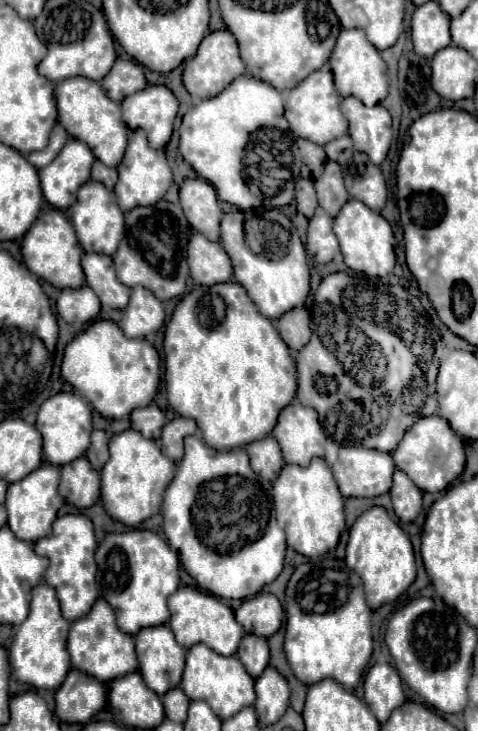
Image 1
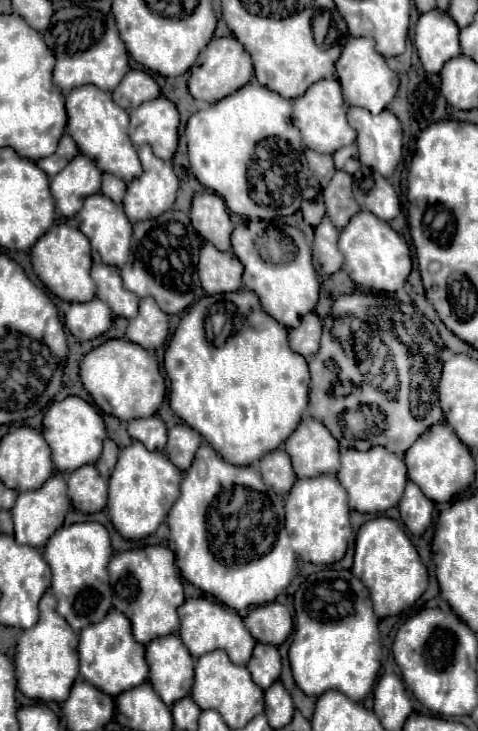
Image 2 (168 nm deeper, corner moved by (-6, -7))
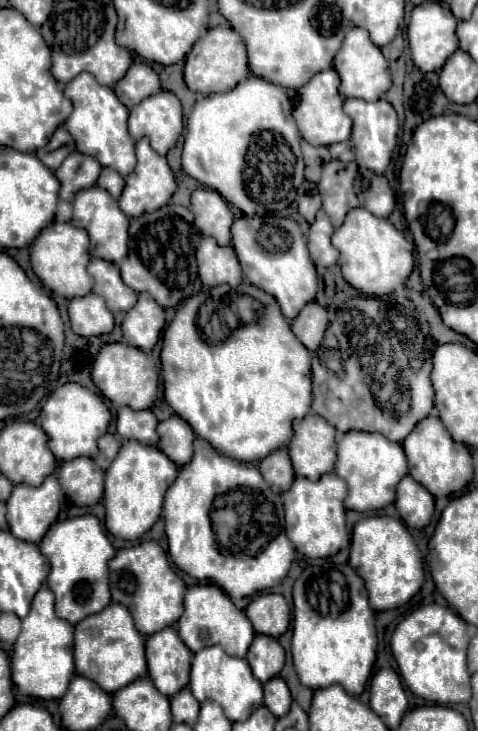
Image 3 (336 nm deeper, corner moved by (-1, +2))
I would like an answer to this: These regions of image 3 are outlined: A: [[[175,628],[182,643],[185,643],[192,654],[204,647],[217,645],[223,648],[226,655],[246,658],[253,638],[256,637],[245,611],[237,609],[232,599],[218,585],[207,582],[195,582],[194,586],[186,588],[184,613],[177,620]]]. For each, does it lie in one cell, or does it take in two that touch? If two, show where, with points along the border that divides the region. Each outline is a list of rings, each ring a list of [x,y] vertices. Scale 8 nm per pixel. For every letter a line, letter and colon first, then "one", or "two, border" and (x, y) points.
A: one

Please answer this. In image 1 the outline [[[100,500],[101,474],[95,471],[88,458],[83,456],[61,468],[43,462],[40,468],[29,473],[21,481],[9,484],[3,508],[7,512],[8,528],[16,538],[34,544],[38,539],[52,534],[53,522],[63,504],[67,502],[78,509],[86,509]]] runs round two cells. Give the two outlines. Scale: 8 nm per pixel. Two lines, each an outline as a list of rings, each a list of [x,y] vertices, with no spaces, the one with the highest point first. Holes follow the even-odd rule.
[[[78,457],[61,466],[59,493],[78,509],[92,507],[101,500],[101,474],[92,468],[87,457]]]
[[[43,462],[40,468],[29,473],[21,481],[8,485],[3,508],[7,512],[8,528],[16,538],[34,544],[38,539],[52,534],[53,522],[57,518],[58,510],[66,503],[59,493],[60,478],[61,468]]]

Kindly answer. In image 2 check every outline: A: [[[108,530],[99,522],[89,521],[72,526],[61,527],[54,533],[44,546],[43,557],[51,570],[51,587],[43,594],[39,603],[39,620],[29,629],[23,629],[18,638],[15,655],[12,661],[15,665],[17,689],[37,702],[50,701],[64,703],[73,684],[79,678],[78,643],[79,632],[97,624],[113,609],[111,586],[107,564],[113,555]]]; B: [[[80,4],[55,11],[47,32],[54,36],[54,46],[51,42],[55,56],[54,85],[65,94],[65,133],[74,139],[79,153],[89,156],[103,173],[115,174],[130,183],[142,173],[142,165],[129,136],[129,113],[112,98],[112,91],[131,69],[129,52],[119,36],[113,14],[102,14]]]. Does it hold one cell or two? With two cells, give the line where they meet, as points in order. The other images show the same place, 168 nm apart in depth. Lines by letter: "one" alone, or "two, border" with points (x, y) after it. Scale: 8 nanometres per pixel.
A: two, border (50, 588), (56, 599), (57, 612), (78, 633)
B: two, border (111, 93), (93, 83), (85, 83), (74, 87), (65, 94)

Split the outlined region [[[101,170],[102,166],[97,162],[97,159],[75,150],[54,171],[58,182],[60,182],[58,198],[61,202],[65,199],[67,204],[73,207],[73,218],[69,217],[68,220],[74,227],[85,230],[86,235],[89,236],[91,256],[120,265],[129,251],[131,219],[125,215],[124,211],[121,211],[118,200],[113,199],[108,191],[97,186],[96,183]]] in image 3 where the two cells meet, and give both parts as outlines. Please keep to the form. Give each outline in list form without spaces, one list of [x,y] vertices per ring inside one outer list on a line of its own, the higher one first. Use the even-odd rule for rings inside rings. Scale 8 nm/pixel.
[[[75,150],[54,171],[60,182],[59,201],[65,199],[67,204],[72,203],[79,191],[96,185],[101,170],[102,166],[97,159]]]
[[[96,184],[93,187],[79,191],[75,195],[75,200],[70,203],[70,207],[73,207],[73,218],[69,217],[68,220],[74,227],[85,230],[86,235],[89,236],[91,256],[120,265],[129,251],[131,219],[125,215],[124,211],[121,211],[118,200],[113,199],[108,191],[102,190]]]

